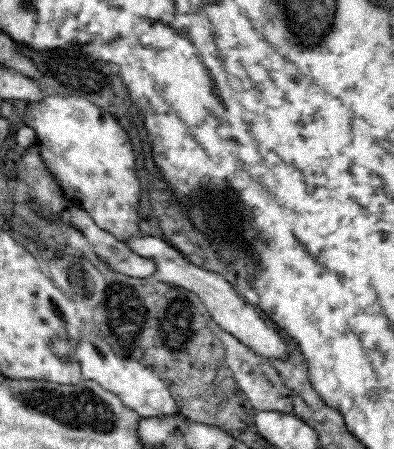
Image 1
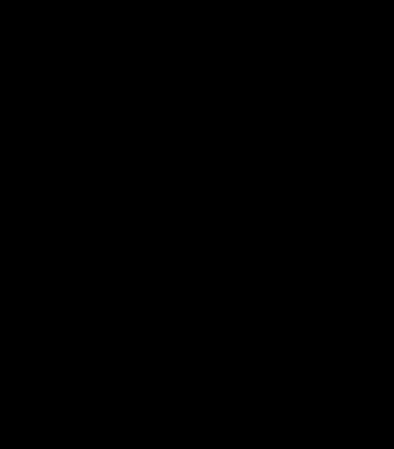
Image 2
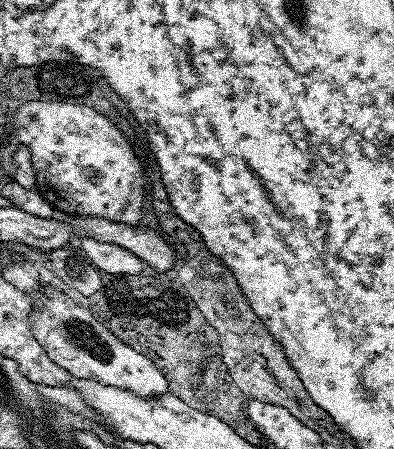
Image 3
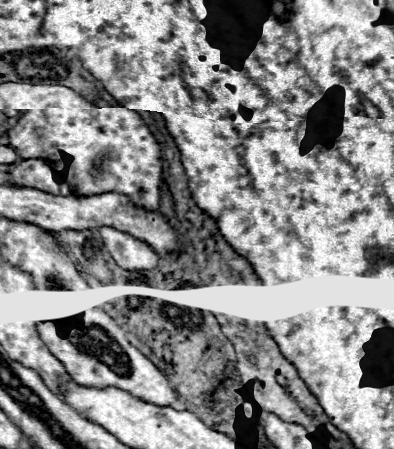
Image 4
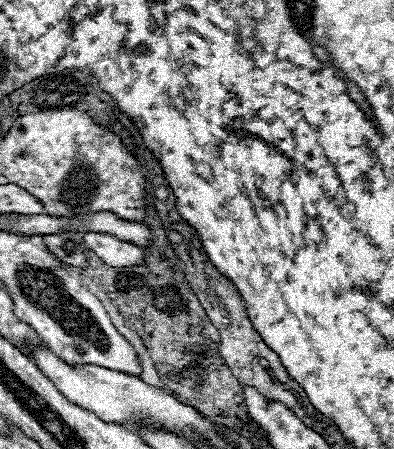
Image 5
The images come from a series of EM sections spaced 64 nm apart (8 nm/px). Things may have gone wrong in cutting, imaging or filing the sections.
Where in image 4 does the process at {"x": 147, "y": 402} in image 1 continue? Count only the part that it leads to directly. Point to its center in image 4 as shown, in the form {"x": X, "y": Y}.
{"x": 95, "y": 353}

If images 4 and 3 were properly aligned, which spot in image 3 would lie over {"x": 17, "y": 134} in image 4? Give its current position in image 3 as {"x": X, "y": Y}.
{"x": 0, "y": 154}

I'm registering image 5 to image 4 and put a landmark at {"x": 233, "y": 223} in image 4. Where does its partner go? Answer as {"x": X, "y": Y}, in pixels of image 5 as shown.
{"x": 220, "y": 242}

